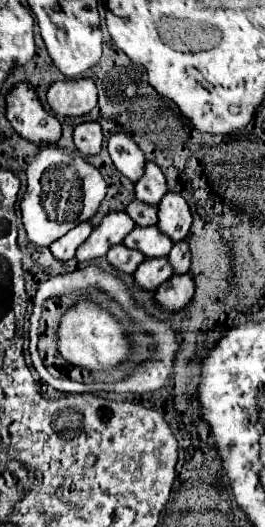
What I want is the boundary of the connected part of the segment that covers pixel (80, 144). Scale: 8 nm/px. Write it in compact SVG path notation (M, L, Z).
M94 121L80 123L74 129L74 143L76 143L80 153L86 153L86 155L100 153L100 147L102 147L102 129L100 129L100 123L94 123Z

